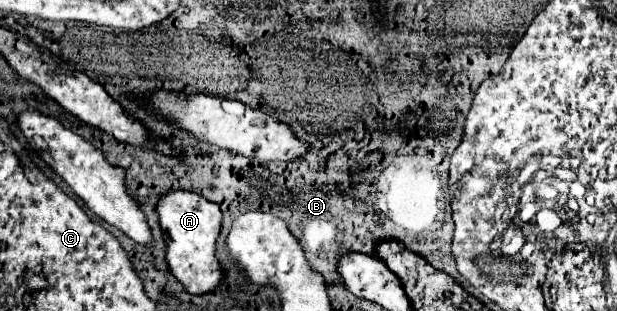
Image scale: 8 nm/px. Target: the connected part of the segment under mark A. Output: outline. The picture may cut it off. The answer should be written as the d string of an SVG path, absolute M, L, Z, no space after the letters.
M171 191L167 193L159 205L159 223L167 239L167 263L171 273L183 283L187 293L203 295L213 293L215 287L223 281L225 267L219 263L215 253L215 243L221 231L221 209L213 201L189 191Z

